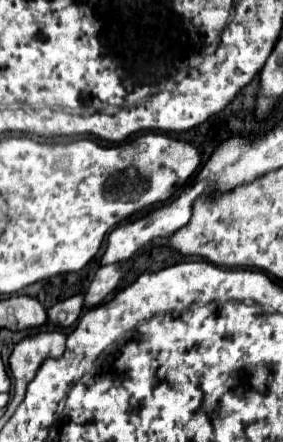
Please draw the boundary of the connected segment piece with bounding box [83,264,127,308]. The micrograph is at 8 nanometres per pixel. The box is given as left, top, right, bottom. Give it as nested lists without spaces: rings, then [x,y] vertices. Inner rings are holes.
[[[101,266],[93,278],[93,282],[89,284],[89,288],[85,290],[85,308],[93,308],[97,304],[101,304],[105,300],[105,296],[109,296],[119,280],[125,276],[127,270],[123,270],[123,266]]]

